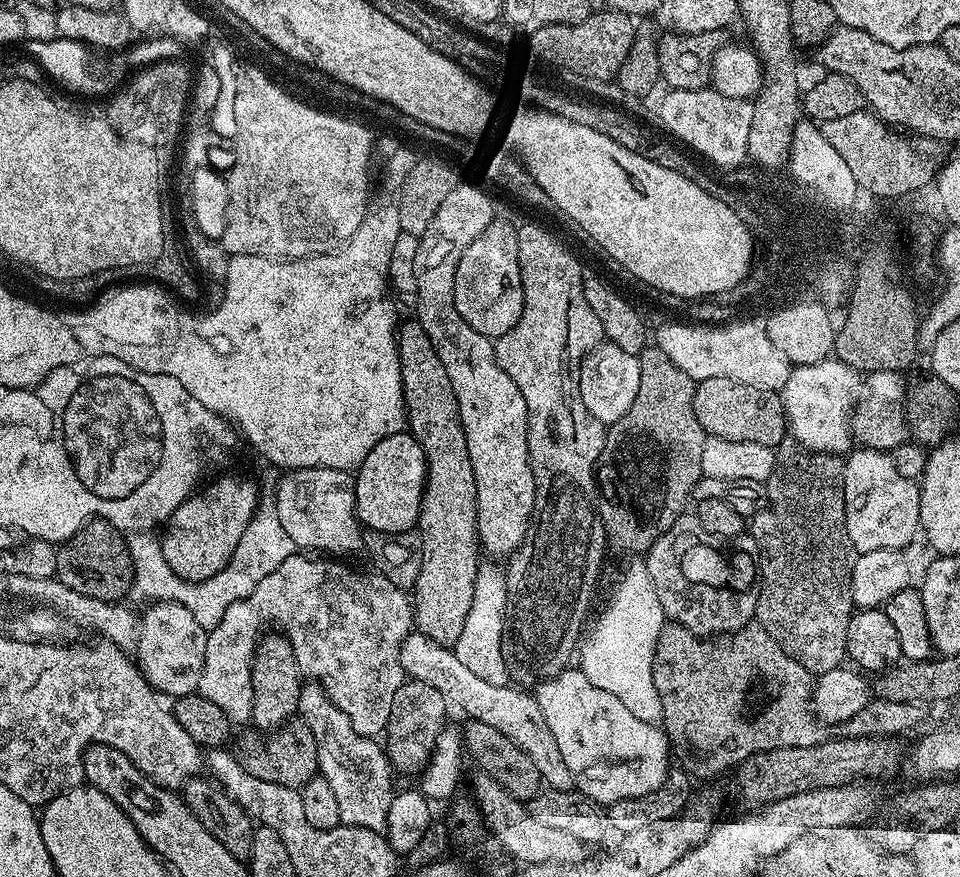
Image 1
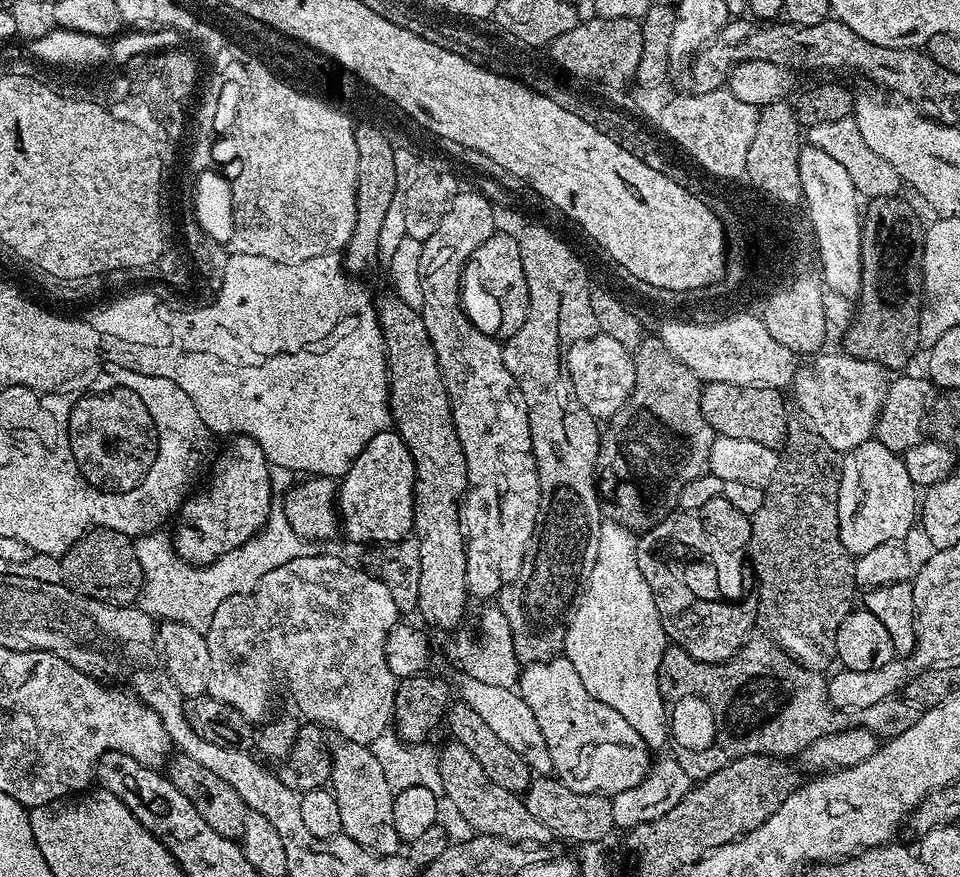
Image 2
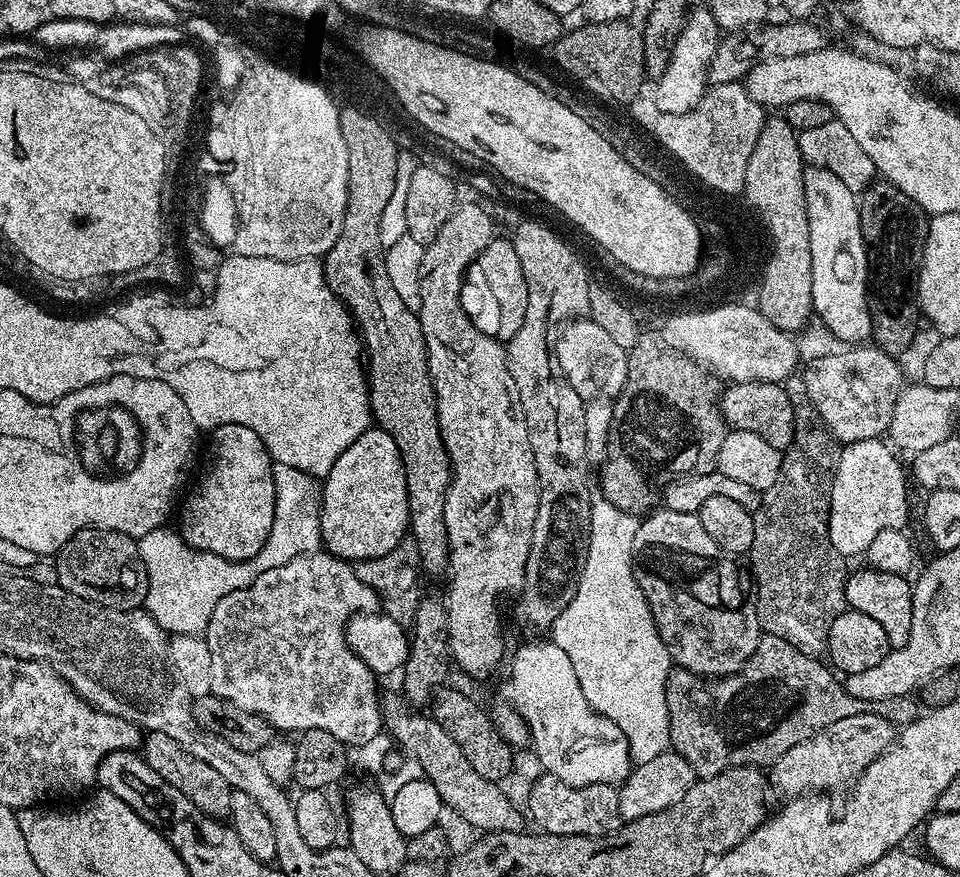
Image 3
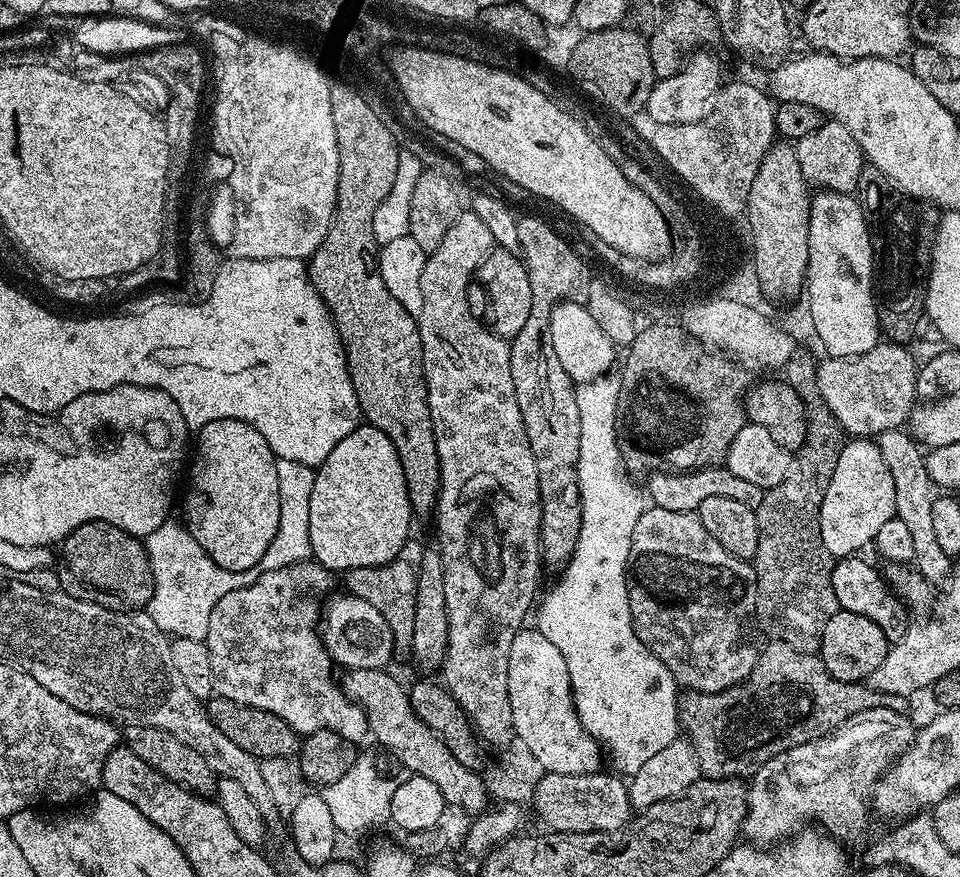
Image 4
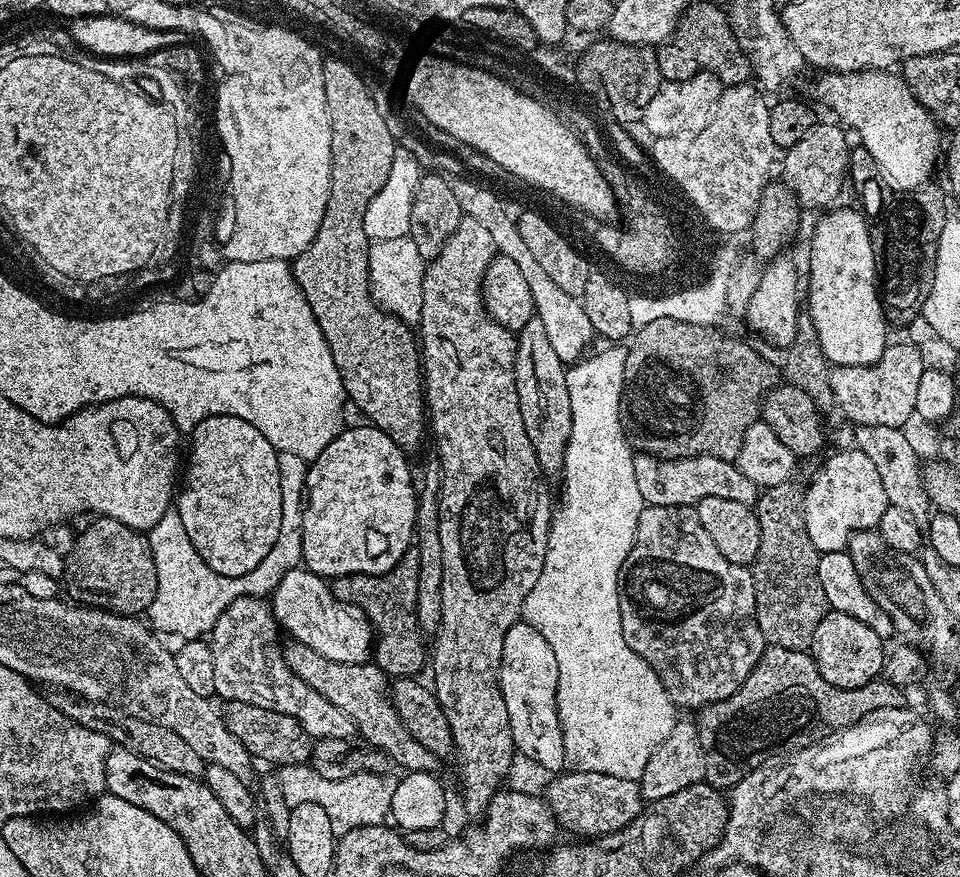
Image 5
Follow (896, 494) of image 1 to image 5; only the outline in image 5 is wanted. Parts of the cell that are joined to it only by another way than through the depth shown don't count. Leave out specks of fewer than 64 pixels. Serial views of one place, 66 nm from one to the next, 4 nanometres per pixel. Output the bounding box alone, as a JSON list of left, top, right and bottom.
[802,448,890,553]

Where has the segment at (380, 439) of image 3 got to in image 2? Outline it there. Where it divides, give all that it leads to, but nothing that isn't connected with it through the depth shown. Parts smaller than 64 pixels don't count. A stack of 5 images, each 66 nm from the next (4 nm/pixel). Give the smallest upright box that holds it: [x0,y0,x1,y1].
[339,430,414,546]

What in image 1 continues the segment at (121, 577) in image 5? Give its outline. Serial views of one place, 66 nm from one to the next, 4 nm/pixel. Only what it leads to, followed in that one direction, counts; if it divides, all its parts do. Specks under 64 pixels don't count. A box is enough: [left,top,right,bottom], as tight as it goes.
[56,520,132,602]

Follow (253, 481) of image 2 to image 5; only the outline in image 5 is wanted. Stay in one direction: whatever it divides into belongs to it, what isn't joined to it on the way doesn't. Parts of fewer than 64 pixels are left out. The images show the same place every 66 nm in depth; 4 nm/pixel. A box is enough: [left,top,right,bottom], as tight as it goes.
[174,416,282,576]

